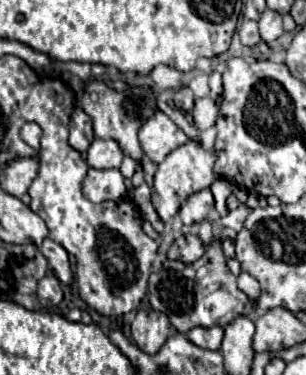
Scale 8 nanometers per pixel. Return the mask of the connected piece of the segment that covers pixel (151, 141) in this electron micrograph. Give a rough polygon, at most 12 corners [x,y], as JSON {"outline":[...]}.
{"outline":[[162,111],[142,125],[146,157],[162,163],[188,143],[184,131]]}

